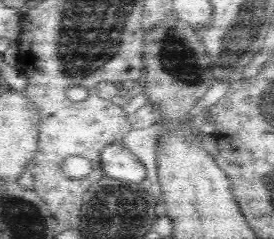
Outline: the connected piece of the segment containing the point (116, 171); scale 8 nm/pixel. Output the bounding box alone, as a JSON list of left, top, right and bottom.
[100,144,145,184]

